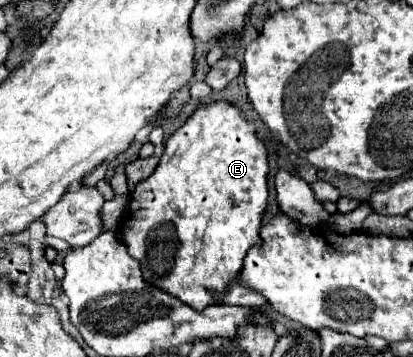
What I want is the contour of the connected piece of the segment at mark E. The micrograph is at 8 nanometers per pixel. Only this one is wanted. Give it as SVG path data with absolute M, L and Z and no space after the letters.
M228 102L204 104L204 106L200 106L200 108L188 118L188 122L186 122L180 130L176 130L176 132L168 138L166 150L164 150L164 154L162 154L162 158L160 158L158 168L152 172L152 176L148 176L146 180L142 180L142 182L136 184L136 188L132 190L128 208L126 208L126 212L124 212L124 216L122 216L120 224L118 224L116 234L118 234L120 242L128 248L128 254L140 262L142 278L144 278L150 286L154 286L154 288L158 288L158 290L162 290L162 292L166 292L166 294L170 294L170 296L182 300L184 304L188 304L190 308L194 308L194 310L200 312L200 310L204 310L206 306L220 304L216 294L224 294L224 292L230 288L230 284L238 278L238 274L240 274L240 270L242 270L242 266L244 266L244 256L246 256L246 252L248 252L252 246L258 246L258 244L262 242L262 238L260 238L260 226L262 226L262 216L264 216L264 212L266 212L266 202L268 202L266 176L268 176L268 154L266 154L264 144L256 138L254 126L238 112L238 108L234 108L234 106L228 104Z

